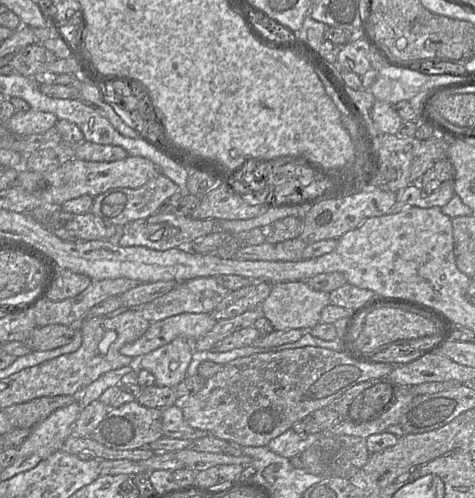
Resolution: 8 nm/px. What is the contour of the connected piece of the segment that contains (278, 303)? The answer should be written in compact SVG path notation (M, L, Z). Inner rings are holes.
M306 281L281 282L273 284L262 311L274 330L311 331L321 322L322 310L330 304L330 293L315 290Z

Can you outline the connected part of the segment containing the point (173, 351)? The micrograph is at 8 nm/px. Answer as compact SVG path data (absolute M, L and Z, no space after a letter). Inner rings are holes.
M178 337L168 344L165 344L136 360L138 369L147 369L156 378L156 384L159 386L176 386L187 376L187 369L194 353L193 342Z

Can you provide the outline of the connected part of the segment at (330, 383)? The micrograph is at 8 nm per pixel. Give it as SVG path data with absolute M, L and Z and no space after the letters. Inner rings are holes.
M305 346L277 352L255 353L237 358L206 380L203 388L191 394L180 407L187 423L218 438L240 446L266 446L311 412L328 406L353 386L369 379L388 377L393 364L367 364L355 361L340 351Z

